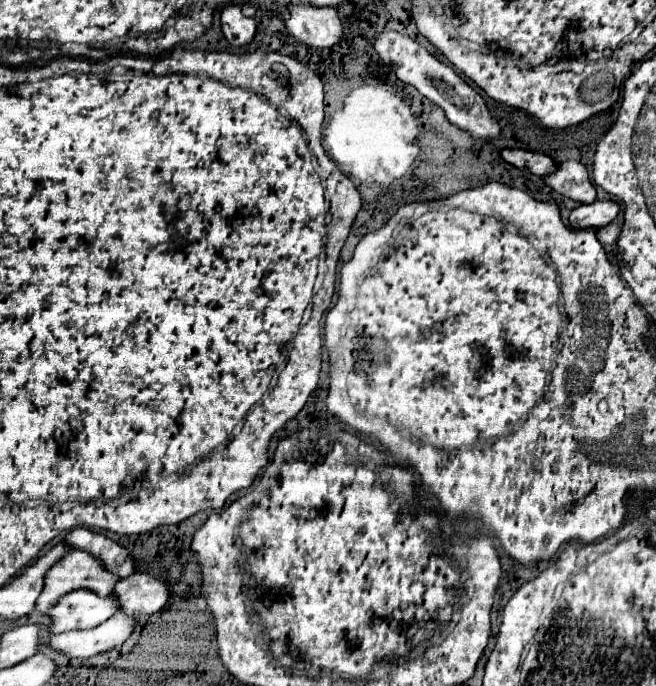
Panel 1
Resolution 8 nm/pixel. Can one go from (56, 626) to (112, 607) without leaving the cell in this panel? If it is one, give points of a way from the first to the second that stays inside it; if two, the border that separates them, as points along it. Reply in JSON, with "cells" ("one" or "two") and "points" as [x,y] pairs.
{"cells":"one","points":[[70,618]]}

